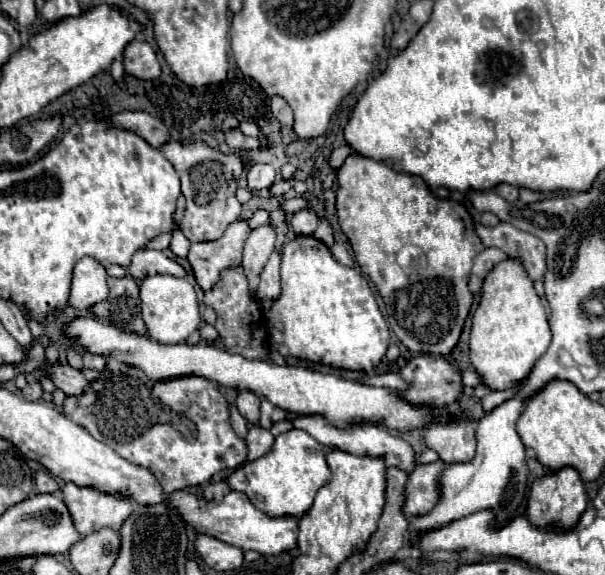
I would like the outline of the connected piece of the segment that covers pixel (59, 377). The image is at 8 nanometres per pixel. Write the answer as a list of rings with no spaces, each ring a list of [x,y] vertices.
[[[61,362],[45,364],[43,370],[53,380],[53,384],[61,388],[67,396],[81,396],[91,386],[91,382],[79,370],[71,368],[69,364],[61,364]]]

